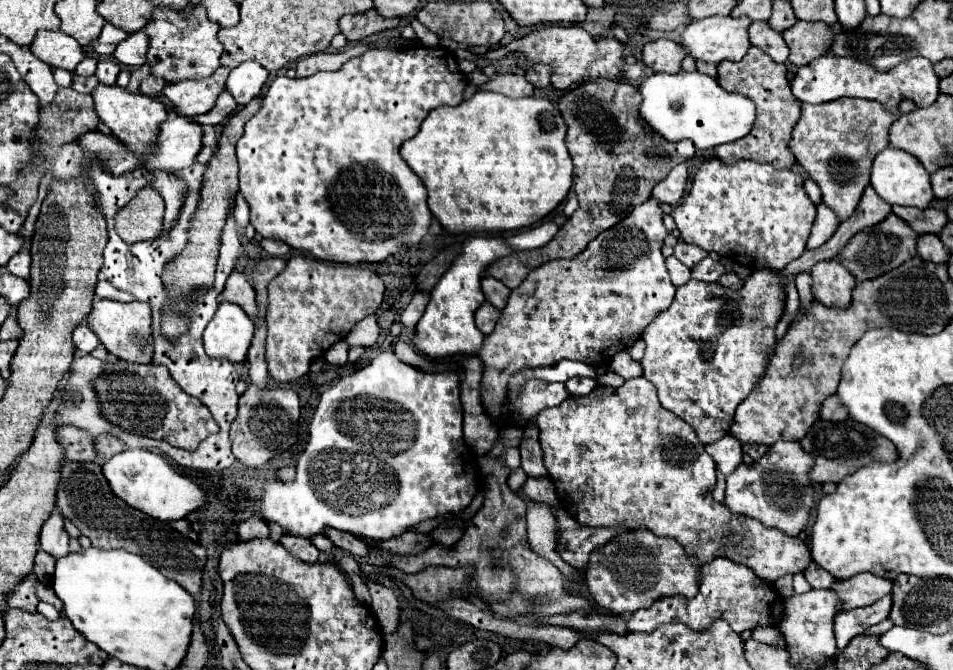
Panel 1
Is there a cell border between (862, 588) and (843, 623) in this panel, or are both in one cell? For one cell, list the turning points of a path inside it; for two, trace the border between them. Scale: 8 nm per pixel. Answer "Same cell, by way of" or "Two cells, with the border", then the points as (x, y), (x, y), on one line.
Two cells, with the border (840, 612), (870, 606), (870, 604), (877, 602), (880, 598), (891, 594)

